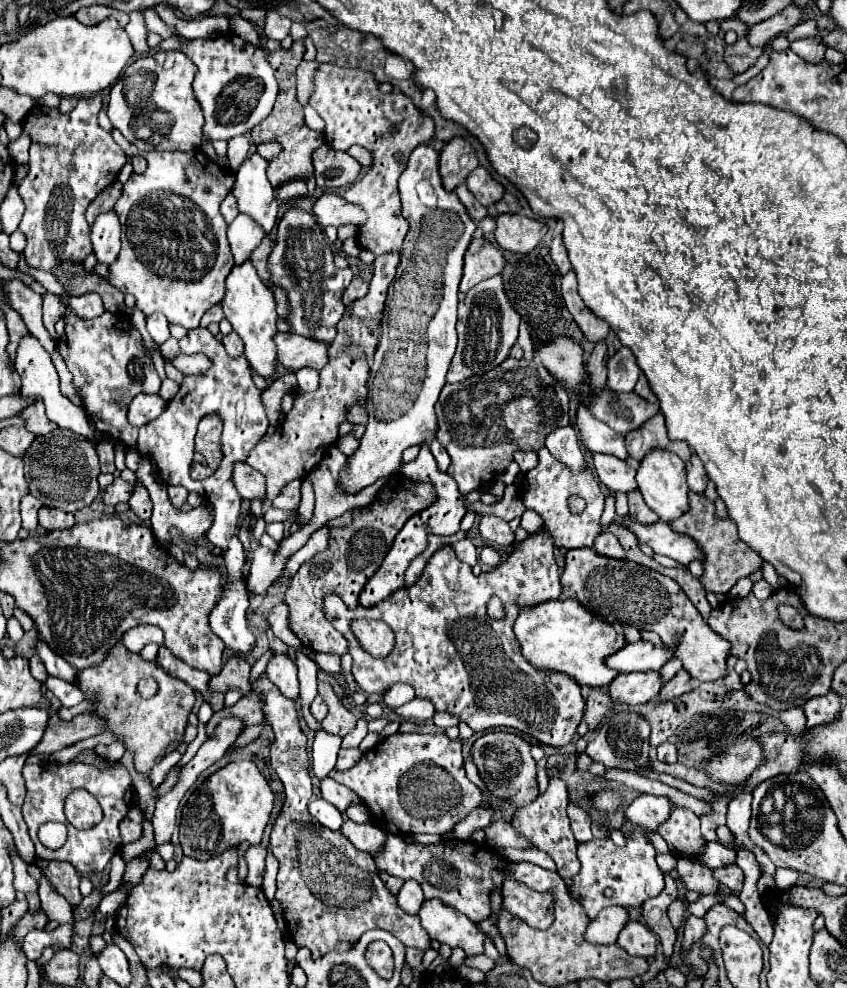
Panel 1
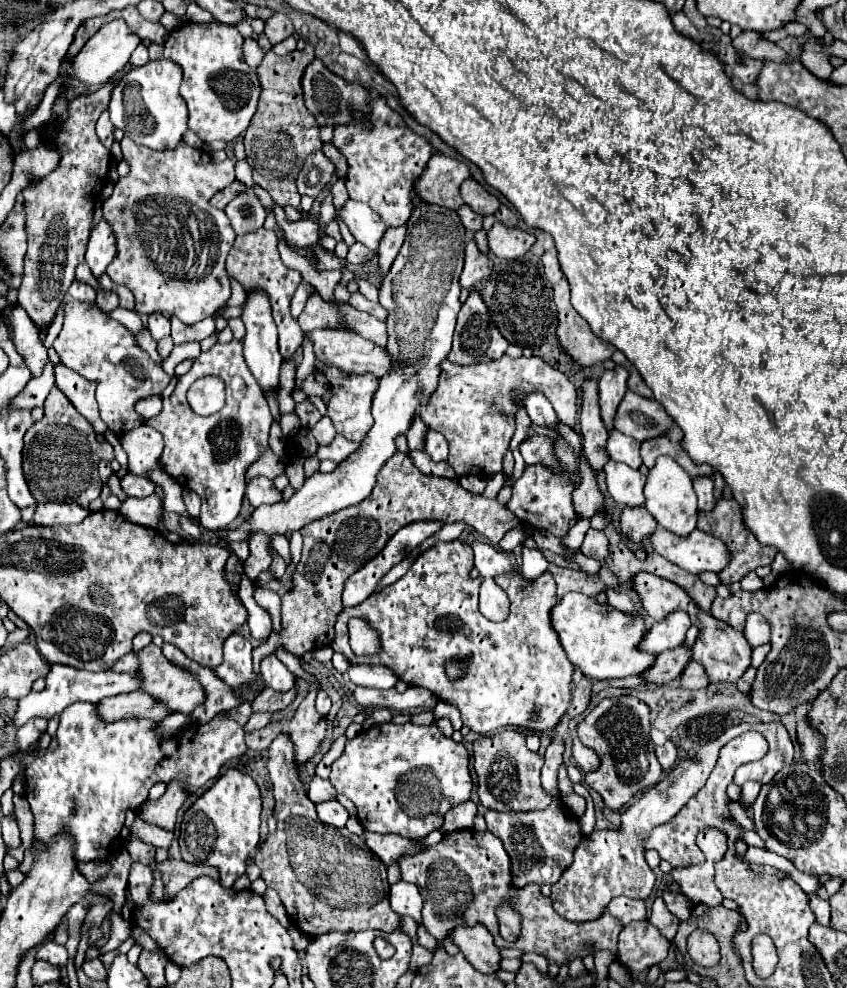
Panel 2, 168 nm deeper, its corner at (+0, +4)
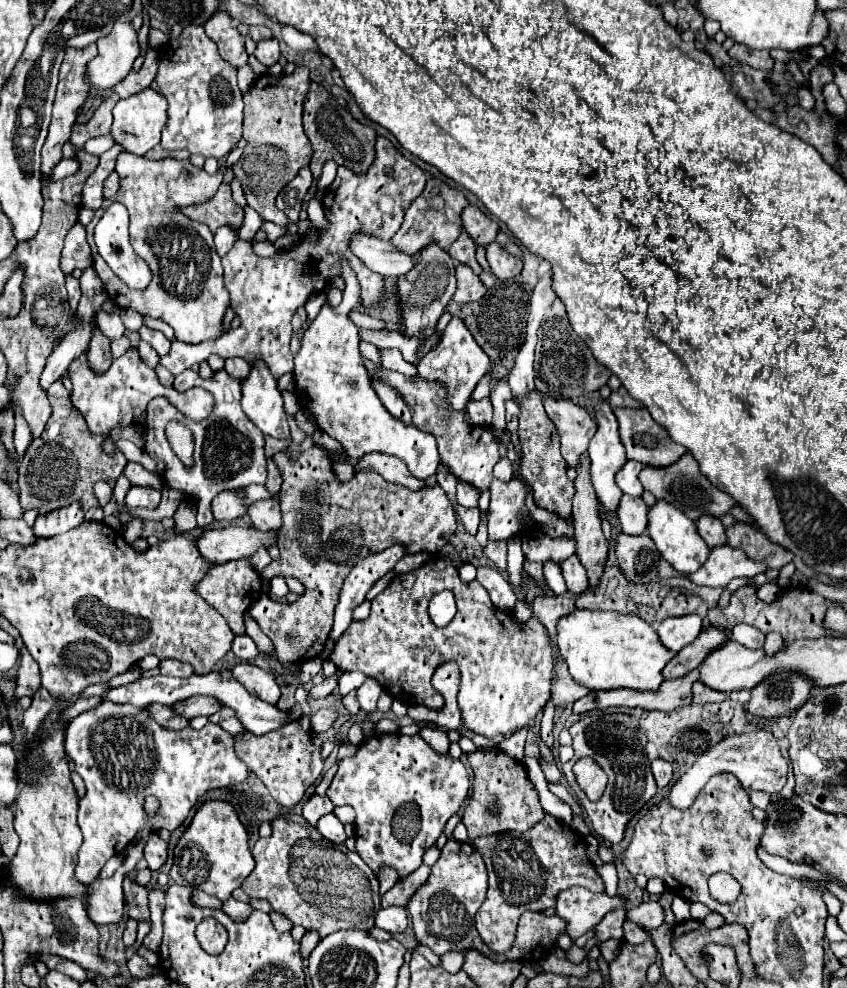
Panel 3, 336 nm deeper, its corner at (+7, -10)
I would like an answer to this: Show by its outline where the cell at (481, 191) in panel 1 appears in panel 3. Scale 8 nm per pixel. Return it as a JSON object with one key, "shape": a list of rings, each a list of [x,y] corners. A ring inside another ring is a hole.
{"shape":[[[472,204],[464,208],[462,224],[464,224],[464,230],[470,234],[470,238],[482,246],[488,246],[490,242],[494,242],[498,234],[498,224],[492,218],[488,218],[478,206],[472,206]]]}

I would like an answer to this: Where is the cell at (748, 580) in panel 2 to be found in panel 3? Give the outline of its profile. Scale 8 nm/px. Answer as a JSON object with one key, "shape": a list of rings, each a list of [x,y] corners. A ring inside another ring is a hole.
{"shape":[[[768,582],[768,584],[760,586],[760,588],[756,590],[756,594],[758,594],[758,598],[762,598],[764,602],[772,602],[772,600],[776,600],[776,598],[778,598],[780,588],[778,588],[778,584],[776,584],[776,582]]]}

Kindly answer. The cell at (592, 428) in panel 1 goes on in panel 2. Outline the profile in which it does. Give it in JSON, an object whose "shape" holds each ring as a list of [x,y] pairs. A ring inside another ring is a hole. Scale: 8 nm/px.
{"shape":[[[619,430],[611,432],[609,440],[607,440],[607,450],[609,450],[611,460],[623,462],[623,464],[627,464],[627,466],[631,466],[635,470],[639,470],[641,464],[643,464],[641,456],[639,456],[639,446],[641,446],[641,442],[621,434]]]}

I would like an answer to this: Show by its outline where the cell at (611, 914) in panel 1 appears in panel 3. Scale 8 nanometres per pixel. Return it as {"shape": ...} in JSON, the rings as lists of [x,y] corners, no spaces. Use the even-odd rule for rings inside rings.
{"shape":[[[642,902],[640,906],[632,908],[626,912],[626,920],[628,922],[634,922],[646,930],[652,930],[652,928],[658,928],[664,920],[662,916],[662,908],[658,902]]]}

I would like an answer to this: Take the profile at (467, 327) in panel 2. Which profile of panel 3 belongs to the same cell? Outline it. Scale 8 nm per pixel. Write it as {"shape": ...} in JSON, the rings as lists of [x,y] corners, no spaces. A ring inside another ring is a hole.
{"shape":[[[454,316],[450,320],[450,324],[446,326],[446,330],[442,332],[436,348],[432,348],[418,364],[418,376],[428,378],[428,380],[438,380],[442,384],[448,386],[450,392],[450,406],[452,408],[464,408],[464,404],[468,402],[468,396],[472,394],[474,386],[482,380],[482,376],[488,372],[492,360],[490,356],[478,346],[478,342],[474,340],[474,336],[468,332],[466,324],[462,320],[458,320],[458,316]]]}

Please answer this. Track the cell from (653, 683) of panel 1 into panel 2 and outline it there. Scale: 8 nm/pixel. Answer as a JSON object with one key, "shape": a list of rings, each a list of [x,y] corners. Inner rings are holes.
{"shape":[[[681,644],[673,650],[665,650],[657,656],[657,662],[651,670],[643,672],[643,678],[647,678],[647,682],[651,682],[653,686],[661,686],[661,684],[669,684],[673,680],[677,680],[685,666],[691,662],[691,648]]]}

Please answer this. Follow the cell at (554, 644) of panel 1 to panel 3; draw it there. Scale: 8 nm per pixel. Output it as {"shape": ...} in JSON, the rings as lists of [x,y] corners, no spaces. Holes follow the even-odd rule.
{"shape":[[[574,610],[568,616],[558,620],[558,652],[566,660],[572,678],[590,688],[590,690],[616,690],[616,688],[632,688],[632,690],[656,690],[662,684],[662,668],[676,656],[668,648],[662,646],[658,634],[652,630],[648,622],[634,614],[618,614],[618,612],[592,612],[592,610]]]}

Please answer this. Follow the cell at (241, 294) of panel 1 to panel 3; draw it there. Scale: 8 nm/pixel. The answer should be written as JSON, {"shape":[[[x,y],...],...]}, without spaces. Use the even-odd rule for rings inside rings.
{"shape":[[[262,360],[250,364],[250,374],[242,380],[242,410],[264,434],[282,440],[290,438],[282,394]]]}

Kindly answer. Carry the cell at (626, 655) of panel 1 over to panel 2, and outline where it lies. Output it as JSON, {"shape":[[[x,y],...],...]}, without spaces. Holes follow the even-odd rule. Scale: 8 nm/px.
{"shape":[[[675,610],[675,612],[667,614],[667,618],[663,618],[661,622],[655,622],[649,628],[649,632],[645,634],[639,648],[647,650],[647,652],[655,652],[655,654],[661,654],[663,650],[671,650],[671,648],[683,644],[685,632],[689,630],[689,626],[691,626],[691,620],[689,620],[687,612]]]}

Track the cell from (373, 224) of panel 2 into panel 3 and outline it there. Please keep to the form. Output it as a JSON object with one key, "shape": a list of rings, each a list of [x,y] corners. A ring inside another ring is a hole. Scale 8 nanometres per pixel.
{"shape":[[[356,232],[350,236],[352,254],[362,260],[372,272],[396,278],[414,266],[414,258],[398,252],[390,242]]]}

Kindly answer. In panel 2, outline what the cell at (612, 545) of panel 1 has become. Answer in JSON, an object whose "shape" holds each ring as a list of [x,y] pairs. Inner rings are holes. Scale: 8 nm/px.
{"shape":[[[589,530],[585,534],[585,540],[583,540],[579,550],[585,556],[603,562],[603,558],[607,558],[607,538],[605,538],[605,534],[601,530]]]}

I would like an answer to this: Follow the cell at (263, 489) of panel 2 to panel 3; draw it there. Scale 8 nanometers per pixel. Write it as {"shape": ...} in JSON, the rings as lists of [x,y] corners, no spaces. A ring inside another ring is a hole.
{"shape":[[[276,498],[258,500],[256,504],[250,504],[248,516],[250,516],[252,526],[258,530],[278,530],[282,524],[280,504]]]}

